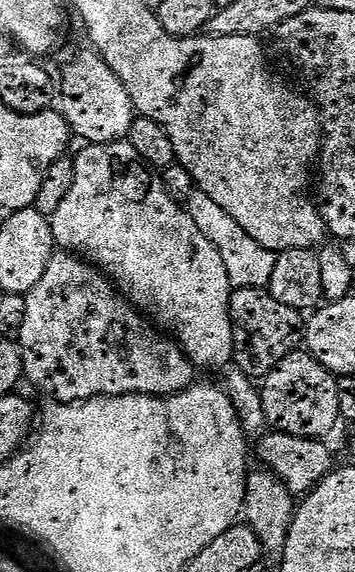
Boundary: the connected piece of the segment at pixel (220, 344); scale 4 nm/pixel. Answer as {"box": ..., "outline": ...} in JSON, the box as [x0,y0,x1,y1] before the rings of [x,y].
{"box":[50,141,235,367],"outline":[[[130,141],[106,142],[100,146],[87,144],[82,148],[80,154],[74,155],[73,188],[69,188],[69,196],[61,200],[61,208],[50,215],[56,247],[86,256],[92,263],[110,271],[124,287],[127,285],[134,305],[150,315],[160,327],[170,331],[187,357],[198,367],[230,363],[235,356],[231,327],[233,287],[229,272],[225,272],[221,252],[213,248],[205,232],[193,224],[186,209],[167,191],[162,173],[148,166]]]}

